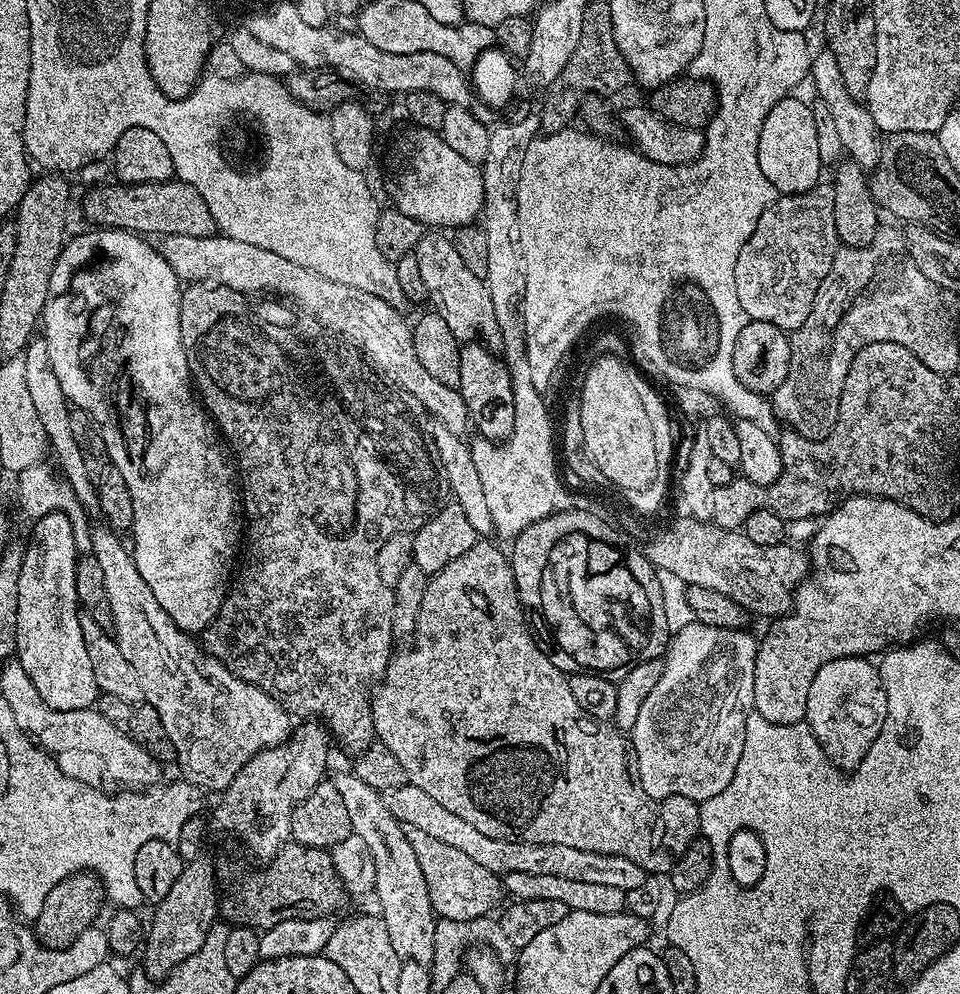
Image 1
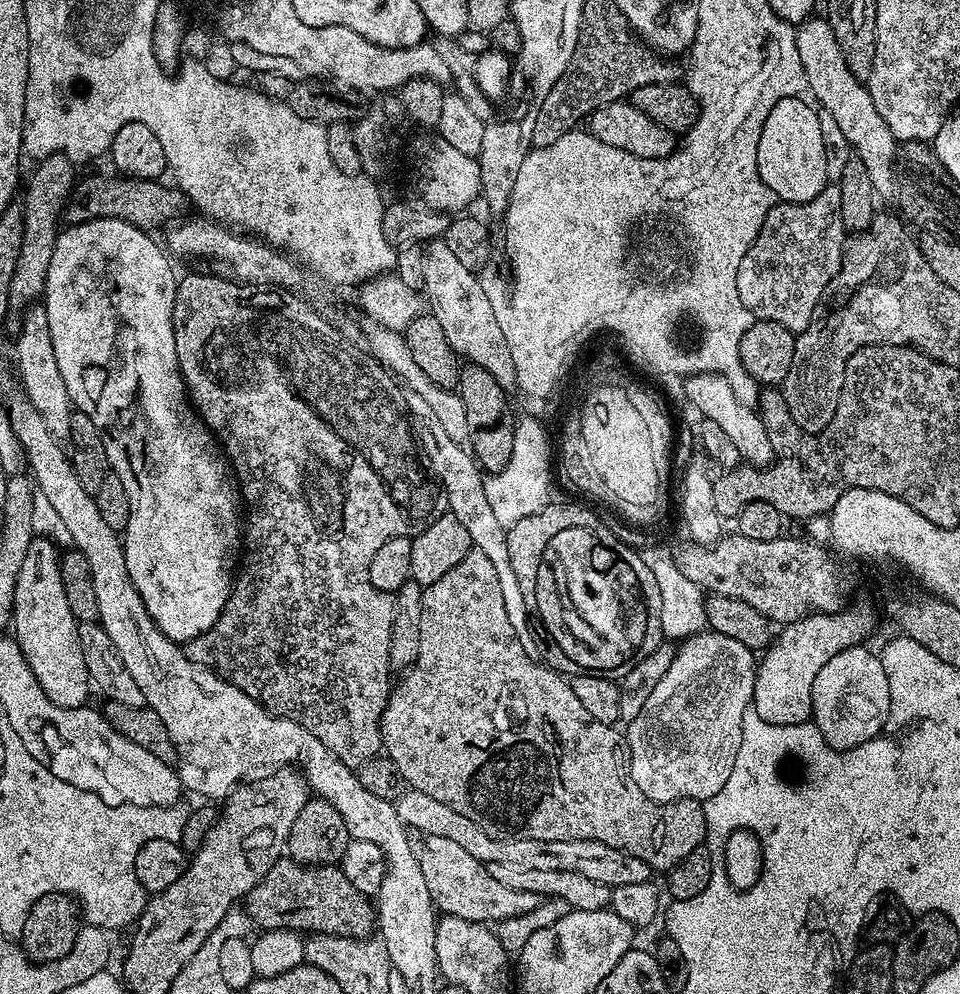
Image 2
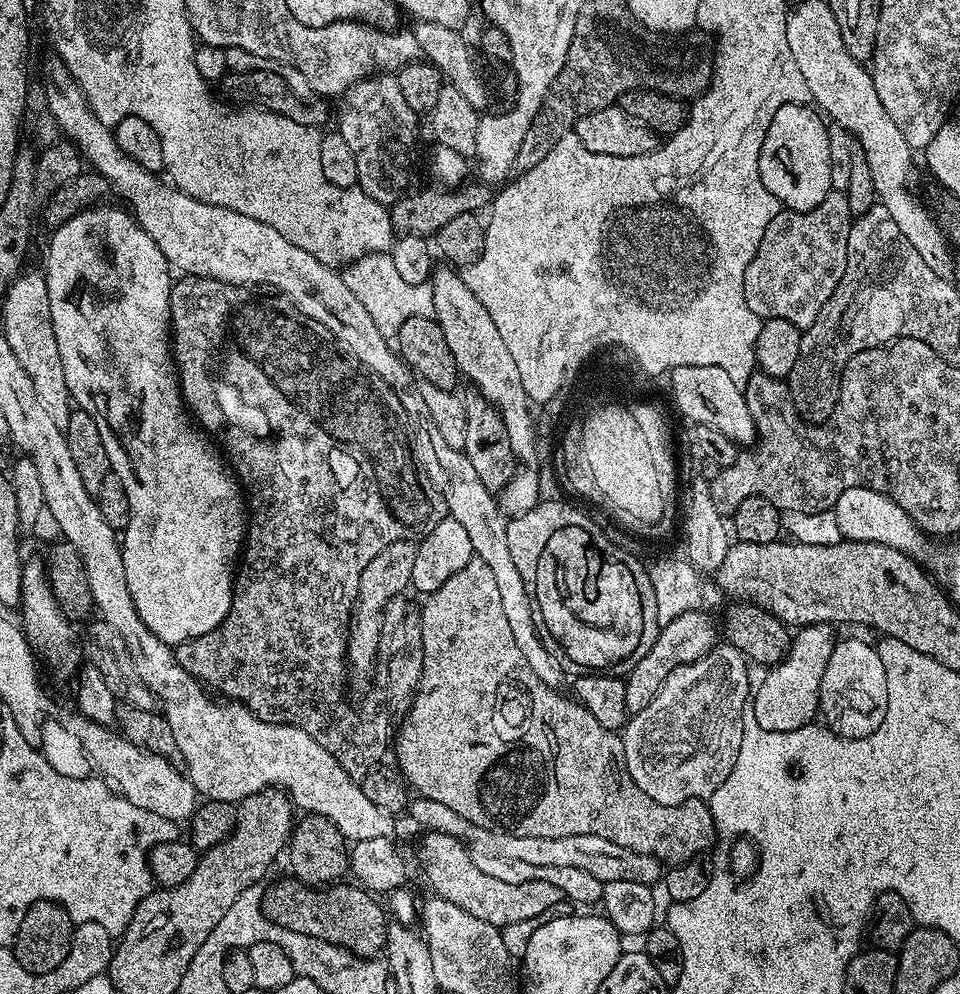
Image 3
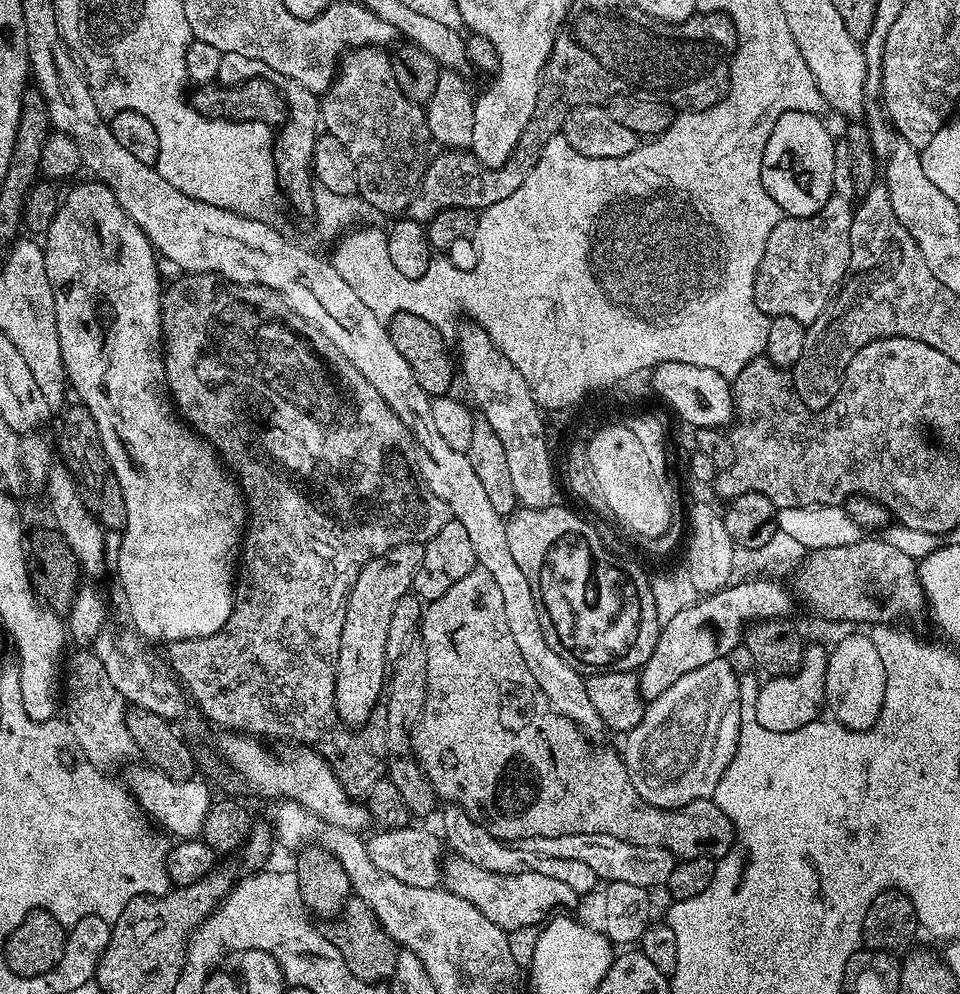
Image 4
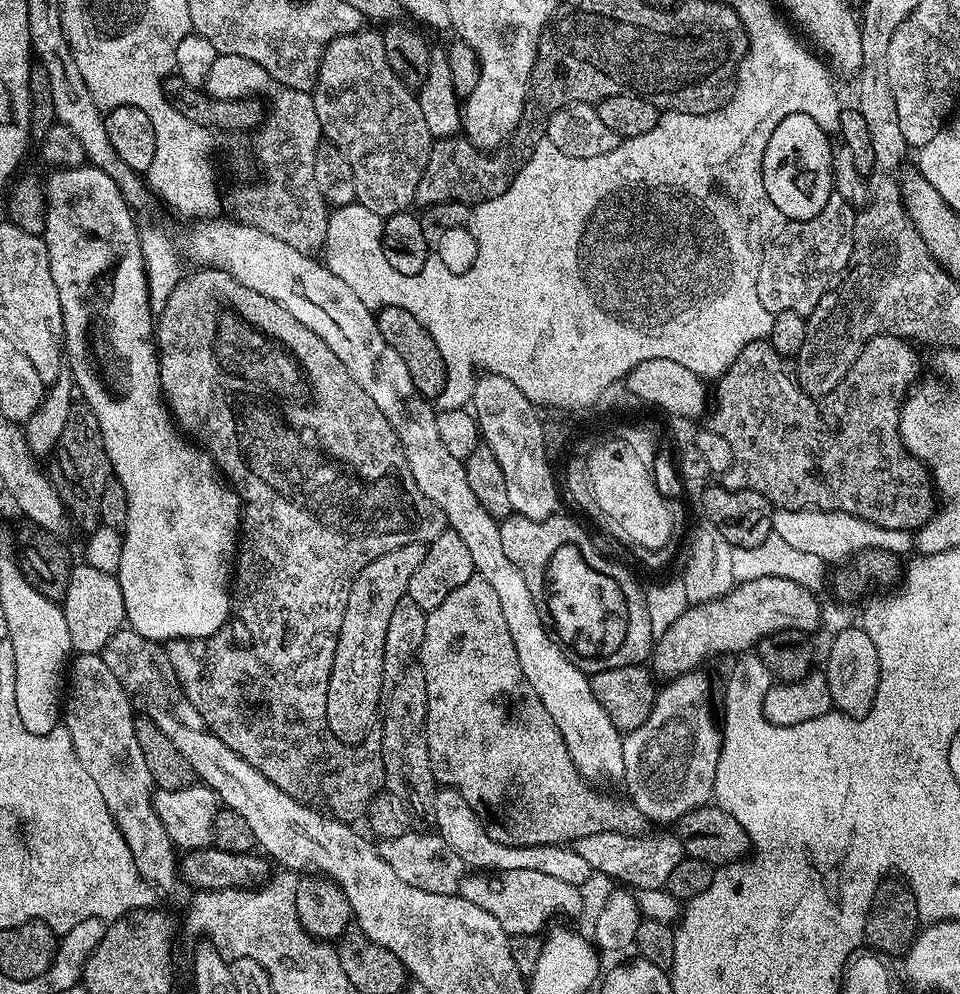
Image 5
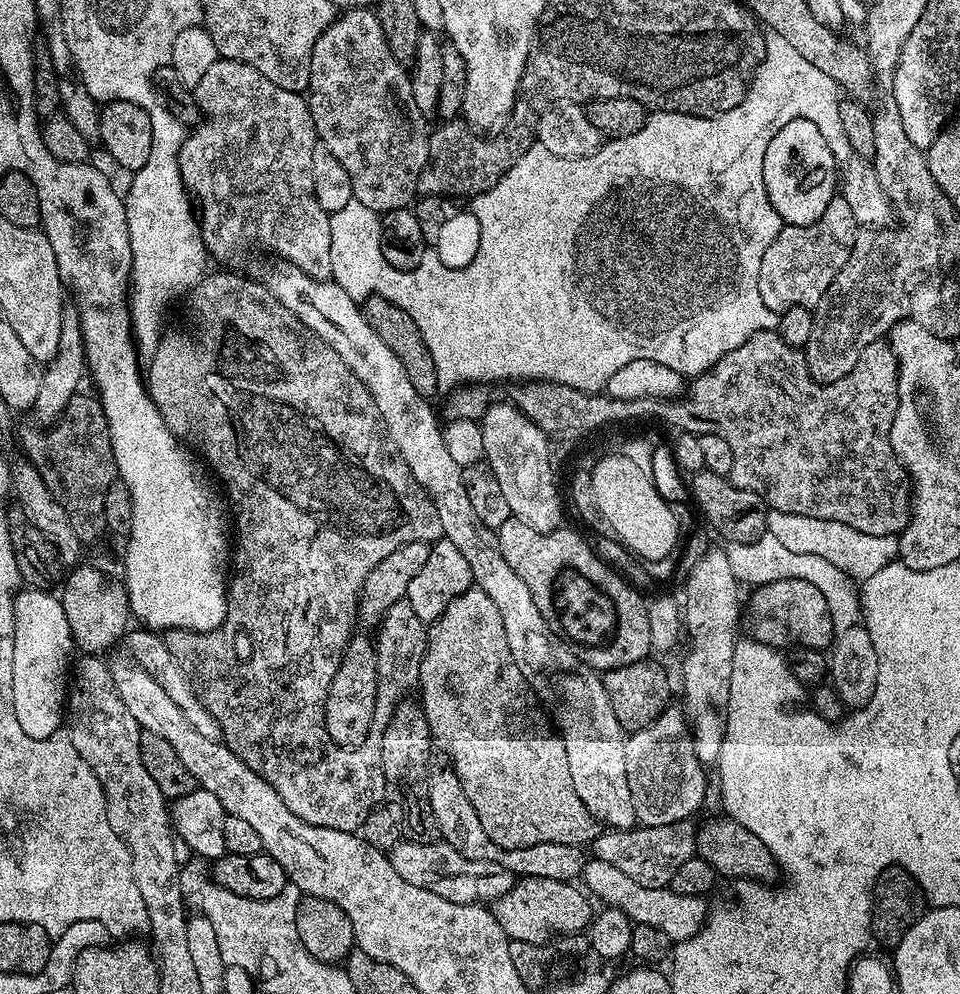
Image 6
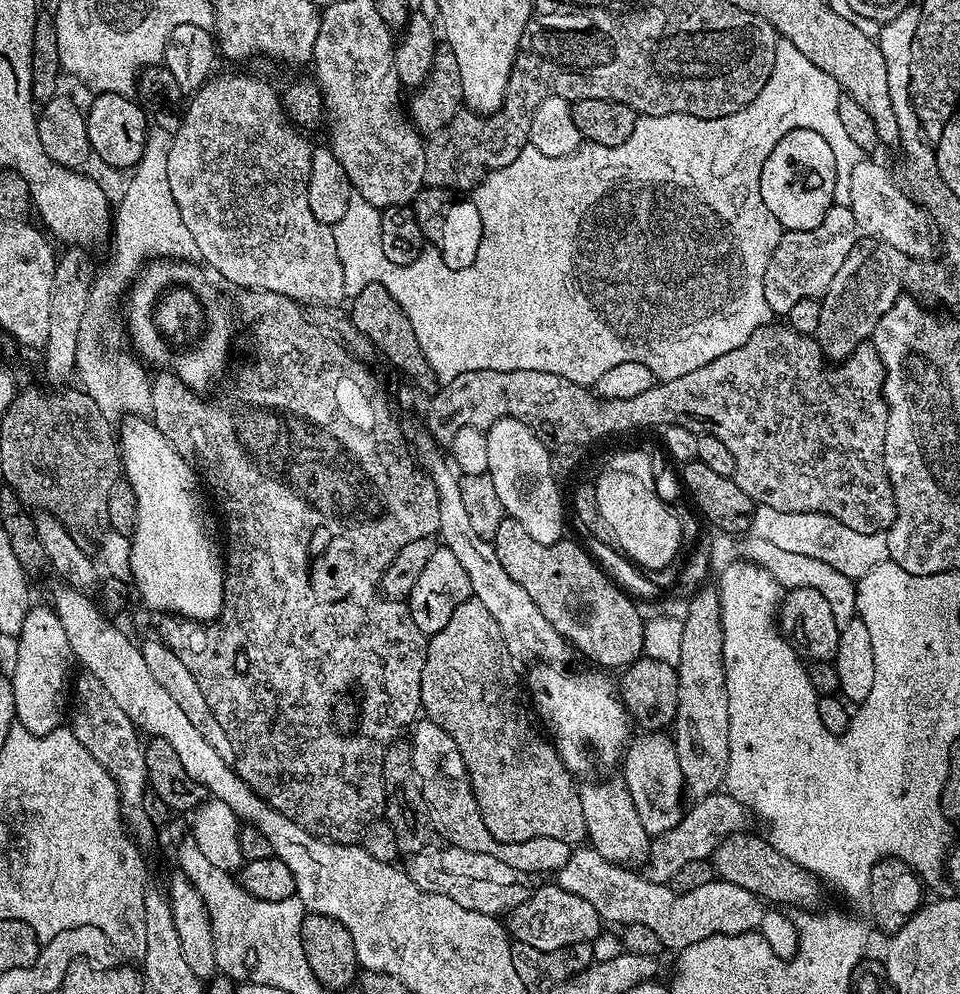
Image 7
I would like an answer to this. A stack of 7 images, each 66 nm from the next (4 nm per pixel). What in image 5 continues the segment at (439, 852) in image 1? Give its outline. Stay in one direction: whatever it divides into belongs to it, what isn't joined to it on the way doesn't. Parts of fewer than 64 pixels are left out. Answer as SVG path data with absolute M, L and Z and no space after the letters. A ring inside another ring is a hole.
M510 870L499 873L498 878L488 874L465 875L458 895L466 902L474 902L474 906L482 906L486 914L494 914L502 930L513 937L543 933L549 927L548 919L551 916L578 915L584 908L582 893L580 888L570 886L570 882L561 882L535 870Z

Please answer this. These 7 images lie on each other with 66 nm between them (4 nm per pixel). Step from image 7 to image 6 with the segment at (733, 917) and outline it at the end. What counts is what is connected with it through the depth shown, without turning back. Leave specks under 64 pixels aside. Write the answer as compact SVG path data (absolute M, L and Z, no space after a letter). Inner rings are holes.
M595 858L589 859L585 863L582 873L583 880L585 884L583 887L593 897L596 895L601 900L599 902L601 905L622 910L631 918L633 924L655 926L673 942L694 938L694 934L698 934L698 930L704 925L704 919L707 918L710 911L710 904L707 904L709 901L703 896L678 894L669 887L642 886L642 882L634 882L634 878L622 874L622 870L618 870L618 866L610 866L610 862L602 862Z

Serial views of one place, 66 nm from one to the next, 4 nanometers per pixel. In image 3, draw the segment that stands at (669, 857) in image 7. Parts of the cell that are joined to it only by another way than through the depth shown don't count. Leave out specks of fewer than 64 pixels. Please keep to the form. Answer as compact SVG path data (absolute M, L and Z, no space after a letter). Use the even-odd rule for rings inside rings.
M417 795L415 799L409 803L406 809L407 815L412 815L412 820L416 824L421 824L421 829L429 832L445 832L451 836L457 836L459 840L467 842L476 852L485 852L486 854L494 854L496 858L515 858L522 862L533 864L534 866L578 866L582 870L586 870L590 874L594 874L594 878L603 880L605 884L610 882L642 882L653 886L659 885L662 880L662 865L660 861L653 858L650 854L634 854L634 850L626 850L626 846L618 846L618 842L606 842L606 838L598 838L598 834L570 834L570 838L522 838L521 836L511 836L509 832L497 832L490 828L479 828L470 822L466 822L466 818L462 818L462 814L454 814L454 810L450 810L450 806L442 806L442 802L434 802L430 798L422 795Z

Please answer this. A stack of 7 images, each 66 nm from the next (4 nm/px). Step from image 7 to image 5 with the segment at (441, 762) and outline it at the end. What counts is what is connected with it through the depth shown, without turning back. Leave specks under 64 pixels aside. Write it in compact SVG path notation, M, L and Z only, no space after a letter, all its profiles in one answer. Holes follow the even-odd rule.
M441 787L440 793L435 793L430 809L436 815L435 831L462 858L462 862L469 869L483 870L488 874L499 874L510 870L535 870L541 874L553 876L561 882L570 882L570 886L580 888L588 879L594 876L590 862L582 859L575 847L562 844L527 844L526 846L506 846L502 842L494 842L490 834L486 834L484 821L477 818L474 810L470 810L470 802L458 794L456 788Z

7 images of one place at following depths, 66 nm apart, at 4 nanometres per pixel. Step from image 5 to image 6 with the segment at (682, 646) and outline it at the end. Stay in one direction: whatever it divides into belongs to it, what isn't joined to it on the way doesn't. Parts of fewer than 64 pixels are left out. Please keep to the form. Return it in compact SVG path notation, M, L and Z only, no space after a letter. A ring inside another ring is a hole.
M786 578L755 589L752 601L746 604L746 624L752 627L751 639L768 644L777 650L789 650L797 644L800 650L831 649L836 632L830 620L830 609L825 595L802 578Z

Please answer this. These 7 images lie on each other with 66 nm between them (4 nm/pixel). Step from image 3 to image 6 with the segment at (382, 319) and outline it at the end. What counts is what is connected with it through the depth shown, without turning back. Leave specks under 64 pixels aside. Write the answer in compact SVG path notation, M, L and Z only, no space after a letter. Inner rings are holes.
M356 199L346 202L342 210L330 215L330 266L332 280L350 298L363 302L370 296L381 296L394 306L406 310L410 318L424 316L424 284L412 280L412 272L403 272L384 265L384 256L378 251L380 246L380 220L374 210L362 206Z

